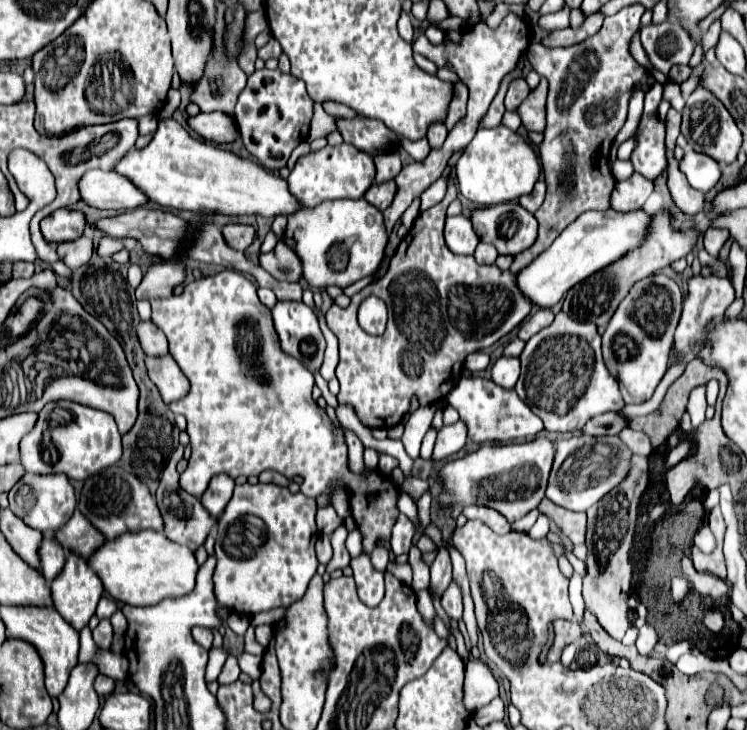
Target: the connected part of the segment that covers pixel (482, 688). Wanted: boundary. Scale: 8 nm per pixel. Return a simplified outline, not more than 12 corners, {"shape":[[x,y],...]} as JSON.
{"shape":[[467,661],[463,703],[469,713],[499,697],[483,661]]}

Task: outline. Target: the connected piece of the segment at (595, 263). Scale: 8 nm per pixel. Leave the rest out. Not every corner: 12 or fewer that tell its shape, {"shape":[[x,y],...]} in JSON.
{"shape":[[641,209],[587,211],[529,267],[517,289],[551,309],[647,233]]}

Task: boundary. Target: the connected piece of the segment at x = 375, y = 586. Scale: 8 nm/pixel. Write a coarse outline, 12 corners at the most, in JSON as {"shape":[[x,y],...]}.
{"shape":[[369,555],[353,557],[359,599],[369,607],[385,594],[384,572]]}

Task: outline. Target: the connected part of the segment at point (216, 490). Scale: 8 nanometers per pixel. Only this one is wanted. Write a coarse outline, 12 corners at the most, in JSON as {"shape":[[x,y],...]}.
{"shape":[[217,475],[201,503],[215,519],[233,495],[233,479]]}

